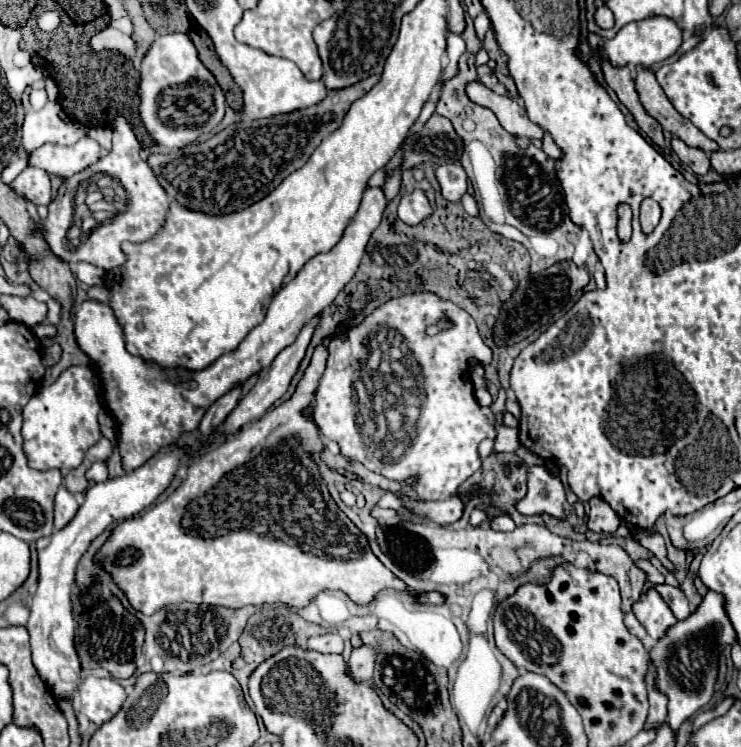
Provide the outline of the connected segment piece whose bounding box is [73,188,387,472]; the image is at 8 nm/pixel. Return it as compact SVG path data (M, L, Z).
M381 188L367 190L357 214L349 220L343 238L329 252L313 256L297 272L297 276L285 284L279 294L275 294L265 320L247 334L237 350L223 354L203 370L165 369L155 362L147 362L129 354L125 348L123 330L117 324L113 310L107 304L95 300L85 300L81 304L81 308L75 312L75 340L79 348L91 358L93 370L101 380L105 408L117 424L117 448L125 472L137 470L161 448L175 444L183 434L193 432L215 400L225 396L235 386L245 384L251 376L259 374L283 348L295 342L299 330L323 308L327 308L357 272L365 246L371 238L371 232L379 226L385 206L387 200Z

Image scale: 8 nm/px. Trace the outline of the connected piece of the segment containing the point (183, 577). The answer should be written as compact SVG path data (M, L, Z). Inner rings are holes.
M317 346L291 400L241 428L239 434L189 464L187 478L173 494L145 514L123 520L111 530L111 536L95 552L93 560L113 578L135 610L151 616L165 606L181 602L225 608L283 602L293 608L303 608L315 594L327 588L345 592L357 604L369 604L383 588L405 588L405 584L375 558L363 532L335 506L313 462L313 456L321 454L323 444L315 422L305 416L305 410L315 400L313 394L325 370L325 360L327 346Z

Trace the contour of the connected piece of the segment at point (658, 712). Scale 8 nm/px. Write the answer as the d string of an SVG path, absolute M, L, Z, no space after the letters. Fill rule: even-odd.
M649 668L649 674L647 674L647 688L649 688L649 714L647 714L645 730L653 730L653 728L657 728L659 724L663 724L667 720L665 696L661 696L653 688L653 668Z

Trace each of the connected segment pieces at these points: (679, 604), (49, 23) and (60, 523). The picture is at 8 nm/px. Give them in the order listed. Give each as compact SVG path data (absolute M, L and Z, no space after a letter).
M657 584L655 590L665 598L665 602L669 604L671 612L675 614L677 620L685 620L685 616L689 616L689 604L685 598L685 592L679 586L671 586L671 584Z
M45 12L37 22L39 22L39 28L41 28L41 30L45 30L45 32L53 32L53 30L59 26L61 20L59 20L59 16L57 16L55 12Z
M61 486L55 496L55 530L65 528L77 514L77 508L79 508L79 504L77 504L75 496L65 486Z

